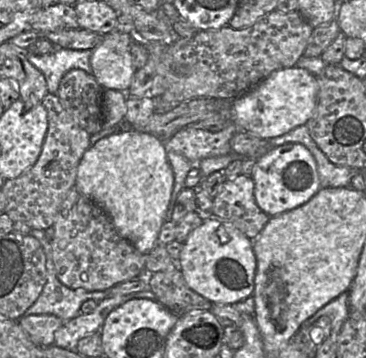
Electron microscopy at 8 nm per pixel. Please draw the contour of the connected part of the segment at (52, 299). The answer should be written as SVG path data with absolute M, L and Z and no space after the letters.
M32 229L29 235L35 237L43 247L46 257L46 283L38 299L23 316L50 314L68 321L80 314L80 307L85 301L93 299L99 302L109 297L110 289L87 291L82 288L71 289L62 284L56 276L51 242L48 241L44 230Z

